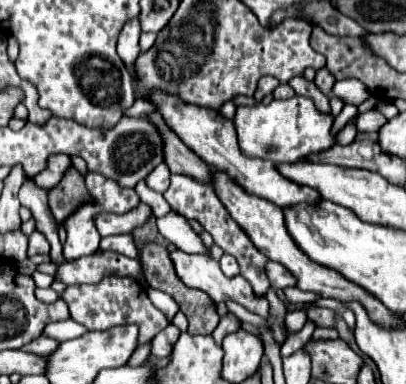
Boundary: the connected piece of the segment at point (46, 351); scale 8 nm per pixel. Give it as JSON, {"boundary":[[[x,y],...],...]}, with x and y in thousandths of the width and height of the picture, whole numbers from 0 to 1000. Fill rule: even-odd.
{"boundary":[[[94,878],[94,888],[79,888],[74,898],[59,898],[54,909],[64,909],[64,919],[94,919],[99,930],[123,924],[133,909],[143,904],[143,888],[123,883],[123,878]]]}

